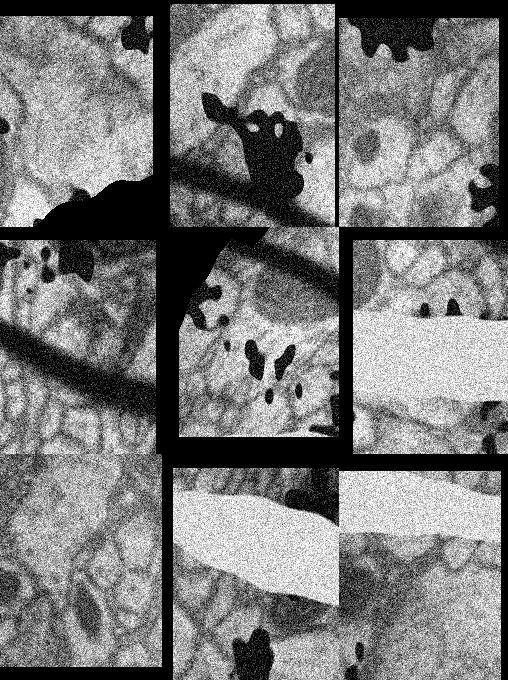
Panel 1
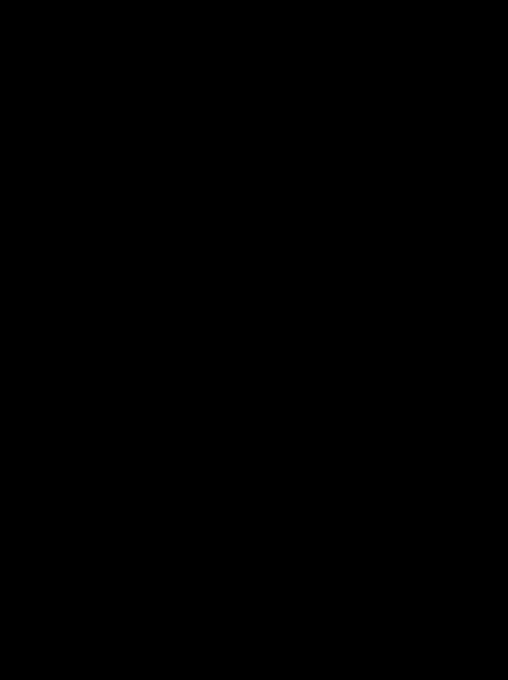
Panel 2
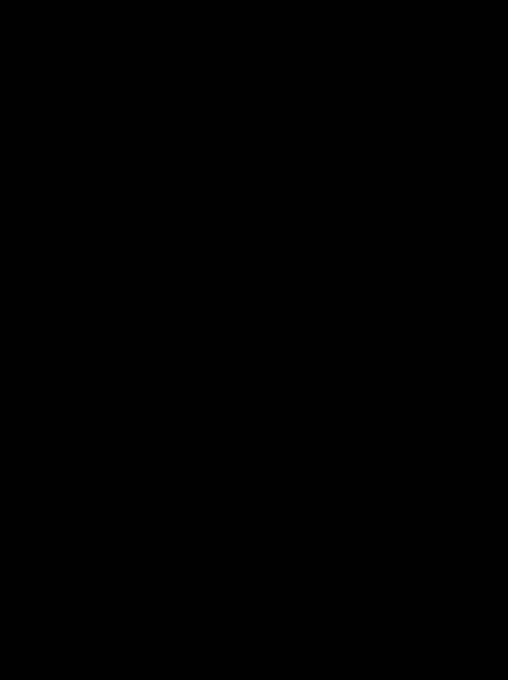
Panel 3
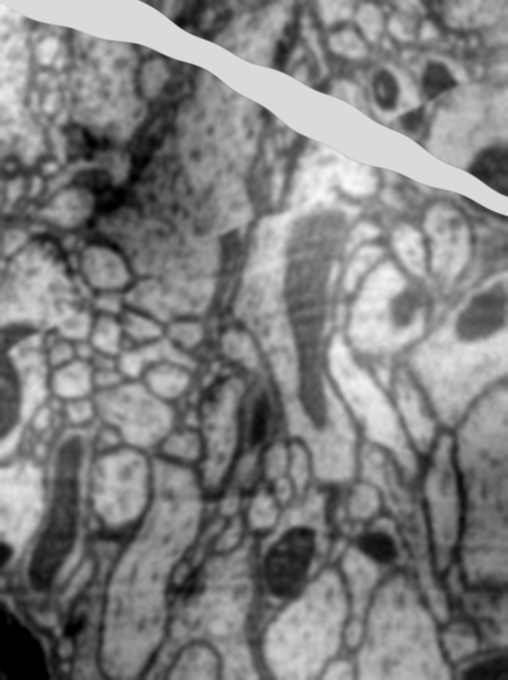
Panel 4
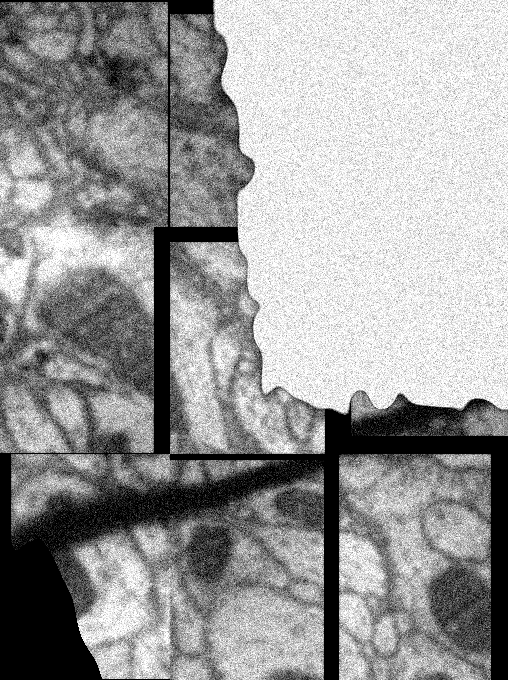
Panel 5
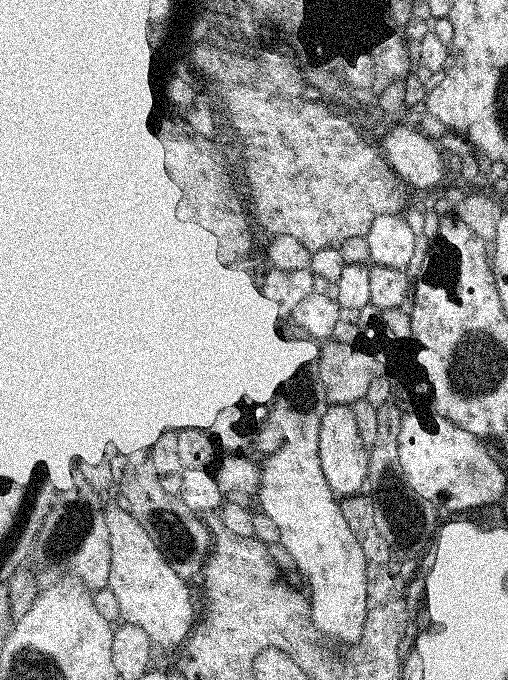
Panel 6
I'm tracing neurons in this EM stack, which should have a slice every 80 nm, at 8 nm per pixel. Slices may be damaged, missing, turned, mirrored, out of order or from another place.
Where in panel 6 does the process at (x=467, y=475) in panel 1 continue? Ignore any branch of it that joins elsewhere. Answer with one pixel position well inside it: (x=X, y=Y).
(x=388, y=289)

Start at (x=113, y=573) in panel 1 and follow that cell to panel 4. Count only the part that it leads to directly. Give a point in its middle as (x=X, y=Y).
(x=331, y=5)

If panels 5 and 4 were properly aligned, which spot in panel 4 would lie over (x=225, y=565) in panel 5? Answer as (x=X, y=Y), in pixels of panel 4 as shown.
(x=382, y=573)

